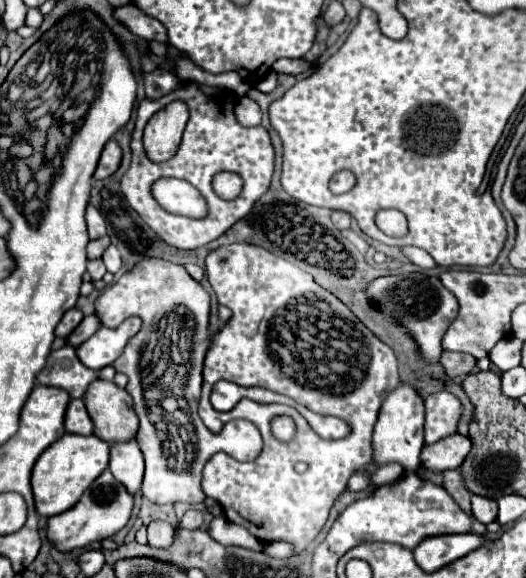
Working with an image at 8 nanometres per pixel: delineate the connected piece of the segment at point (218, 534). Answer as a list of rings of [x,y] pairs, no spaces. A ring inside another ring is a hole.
[[[217,516],[209,522],[207,532],[223,546],[240,546],[253,551],[260,551],[262,543],[239,524],[229,522],[225,516]]]

